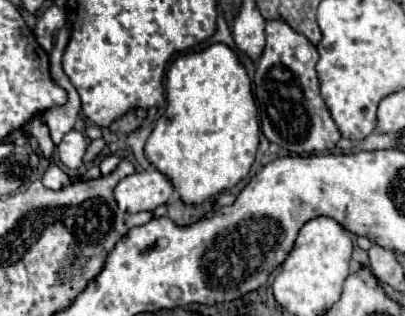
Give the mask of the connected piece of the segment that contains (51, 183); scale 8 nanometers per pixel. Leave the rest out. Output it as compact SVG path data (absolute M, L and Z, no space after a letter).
M51 164L49 170L47 170L45 176L43 176L43 184L45 184L47 188L55 188L55 190L59 190L59 188L71 184L71 178L69 178L59 166Z

